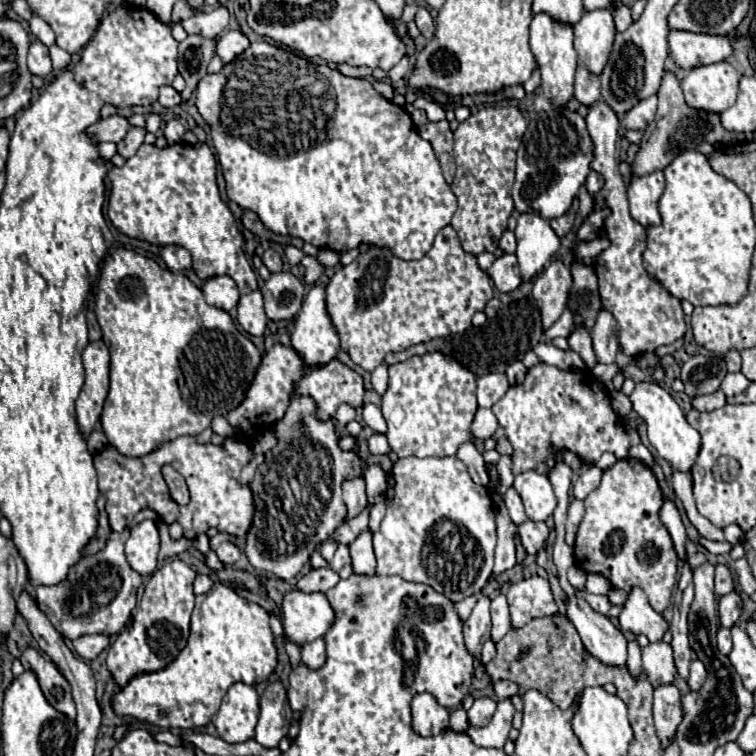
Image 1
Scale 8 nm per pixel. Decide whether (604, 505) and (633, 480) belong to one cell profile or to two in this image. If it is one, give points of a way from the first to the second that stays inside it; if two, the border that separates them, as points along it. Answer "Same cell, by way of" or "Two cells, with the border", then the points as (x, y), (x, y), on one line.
Same cell, by way of (616, 509)

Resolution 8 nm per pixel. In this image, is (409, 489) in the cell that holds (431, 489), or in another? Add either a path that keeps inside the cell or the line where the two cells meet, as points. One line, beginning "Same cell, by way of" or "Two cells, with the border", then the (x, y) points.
Same cell, by way of (420, 496)

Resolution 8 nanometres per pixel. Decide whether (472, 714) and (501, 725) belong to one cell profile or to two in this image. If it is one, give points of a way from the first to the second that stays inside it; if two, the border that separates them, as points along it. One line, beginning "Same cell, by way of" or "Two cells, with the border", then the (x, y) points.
Two cells, with the border (470, 726), (486, 727), (491, 722), (492, 716), (495, 714), (497, 703)

